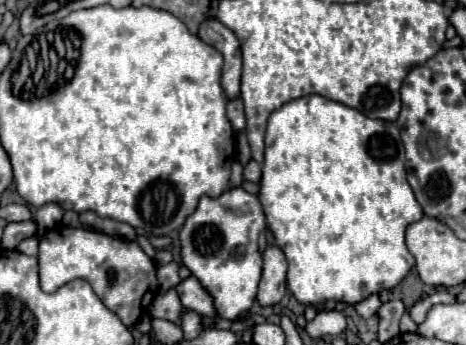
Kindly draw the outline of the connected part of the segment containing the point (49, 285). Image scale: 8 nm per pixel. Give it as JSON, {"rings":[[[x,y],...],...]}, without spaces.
{"rings":[[[58,227],[48,231],[40,241],[40,287],[46,293],[54,293],[58,287],[74,281],[86,279],[94,293],[104,301],[108,309],[112,309],[128,327],[136,323],[152,305],[158,295],[158,279],[156,279],[156,263],[140,249],[136,241],[128,241],[122,237],[112,237],[92,229],[72,229]]]}

